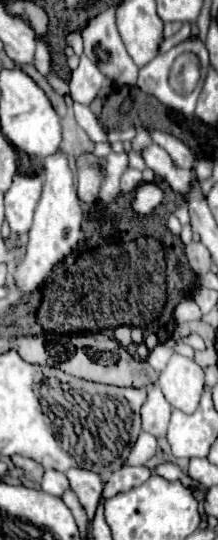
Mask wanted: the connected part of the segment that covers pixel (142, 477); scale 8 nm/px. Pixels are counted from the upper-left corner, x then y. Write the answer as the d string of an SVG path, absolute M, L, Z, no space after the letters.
M123 466L121 470L113 472L107 478L103 492L101 492L101 500L107 500L119 492L127 492L127 490L143 484L149 476L151 476L151 472L145 466Z

